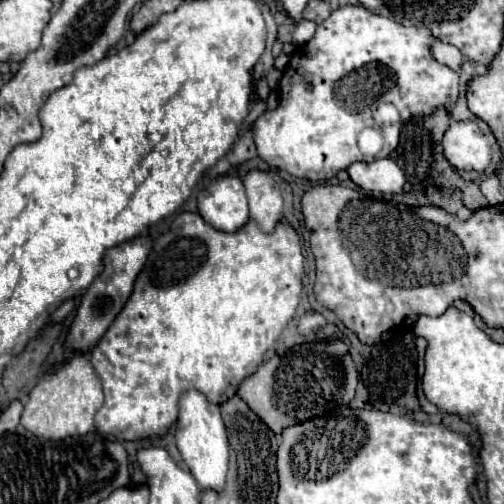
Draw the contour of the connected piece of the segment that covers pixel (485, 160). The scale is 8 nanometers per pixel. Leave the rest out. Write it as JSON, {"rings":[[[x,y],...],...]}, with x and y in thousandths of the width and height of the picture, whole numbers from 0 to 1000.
{"rings":[[[940,240],[897,244],[881,268],[881,312],[909,339],[956,343],[972,323],[972,292]]]}

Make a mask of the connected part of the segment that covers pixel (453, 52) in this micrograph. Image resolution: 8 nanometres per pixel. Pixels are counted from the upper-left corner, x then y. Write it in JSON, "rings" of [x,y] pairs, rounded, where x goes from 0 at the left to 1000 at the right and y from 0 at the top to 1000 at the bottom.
{"rings":[[[865,81],[861,85],[857,105],[861,105],[861,113],[869,121],[877,121],[881,129],[893,129],[893,137],[901,137],[901,141],[909,141],[917,133],[917,125],[921,125],[917,101],[909,93],[889,89],[889,85],[877,85],[877,81]]]}

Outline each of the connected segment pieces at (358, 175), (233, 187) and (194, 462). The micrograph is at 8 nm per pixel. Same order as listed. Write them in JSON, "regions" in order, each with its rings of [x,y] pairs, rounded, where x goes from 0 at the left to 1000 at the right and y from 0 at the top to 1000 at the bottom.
{"regions":[[[[746,315],[738,323],[698,323],[690,335],[694,355],[722,379],[798,383],[806,379],[802,339],[778,315]]],[[[448,347],[393,383],[393,419],[401,435],[433,458],[460,462],[492,438],[492,399],[480,355]]],[[[377,772],[357,784],[357,823],[349,839],[349,883],[365,911],[365,919],[377,927],[377,938],[393,954],[401,970],[440,970],[448,935],[452,935],[452,907],[456,907],[456,883],[448,847],[440,835],[437,804],[413,796],[413,788],[401,776]]]]}

